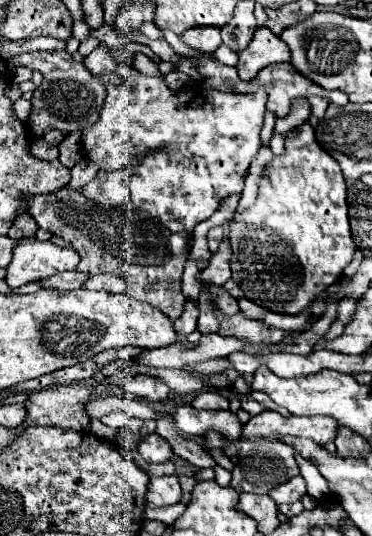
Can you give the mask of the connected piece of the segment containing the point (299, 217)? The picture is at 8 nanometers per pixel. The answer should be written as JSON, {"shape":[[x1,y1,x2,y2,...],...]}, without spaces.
{"shape":[[302,123,294,133,288,133,284,139,284,153,274,155,274,159,266,163,258,183,256,201,242,213,234,215,228,239,232,247,232,279,240,285,246,299,276,313,298,315,306,311,316,295,342,277,348,259,352,259,356,251,348,223,346,183,338,161,316,141,310,123]]}

